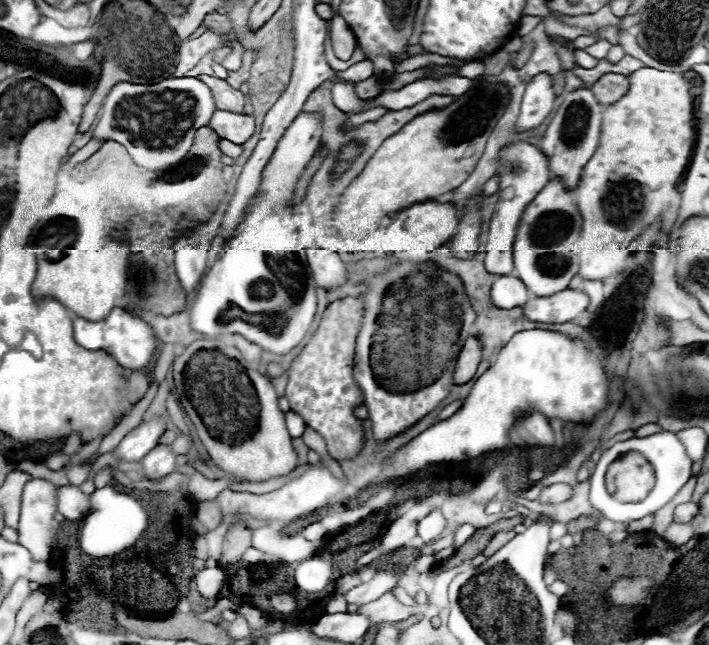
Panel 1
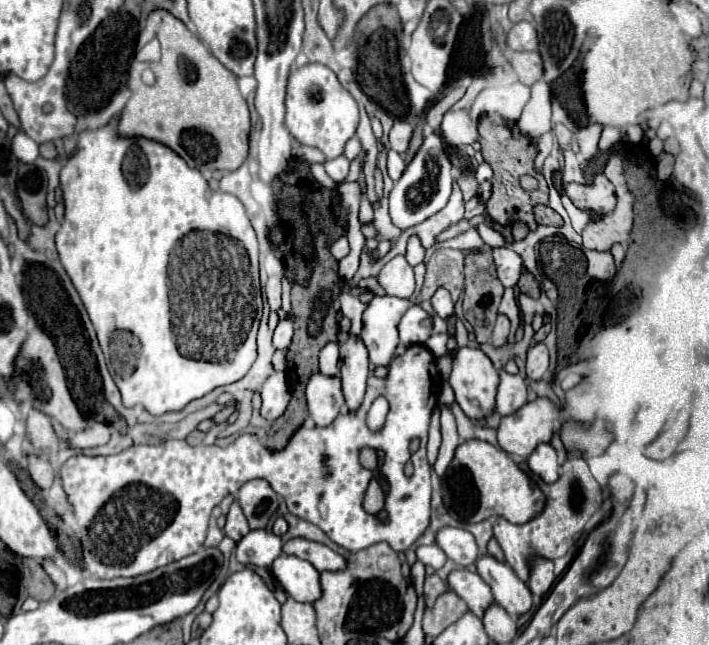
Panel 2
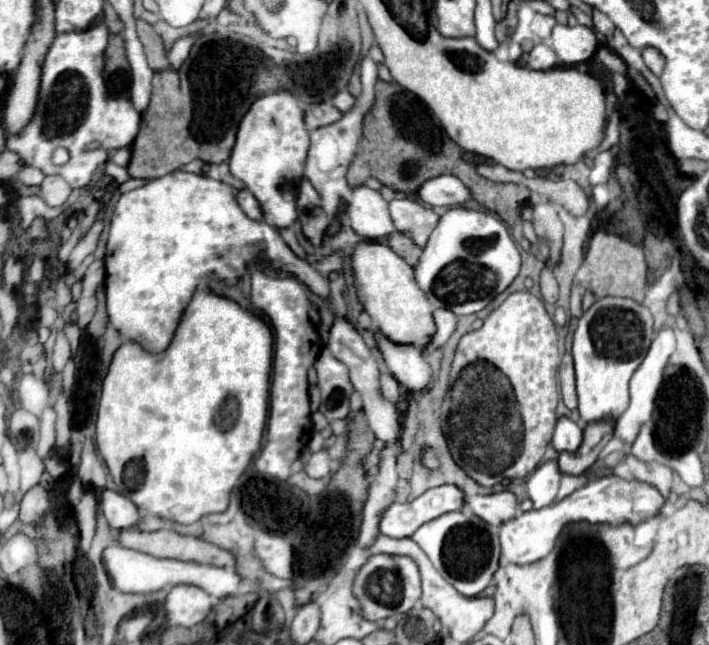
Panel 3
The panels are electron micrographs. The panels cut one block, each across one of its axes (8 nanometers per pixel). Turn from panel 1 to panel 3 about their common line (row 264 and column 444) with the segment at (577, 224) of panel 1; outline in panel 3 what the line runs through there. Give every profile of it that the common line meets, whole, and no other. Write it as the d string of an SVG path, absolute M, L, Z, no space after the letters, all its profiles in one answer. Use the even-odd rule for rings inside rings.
M468 510L442 514L426 524L422 524L410 536L430 558L434 568L448 580L460 594L478 596L492 580L492 574L498 568L498 550L490 544L490 534L486 528L478 526L478 516Z

